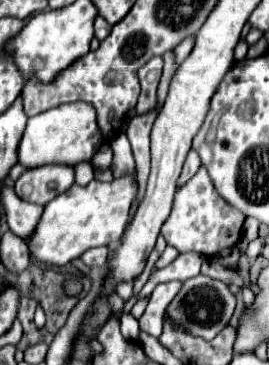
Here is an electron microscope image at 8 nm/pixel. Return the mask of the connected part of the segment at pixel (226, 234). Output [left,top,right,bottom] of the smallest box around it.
[162,166,246,256]

